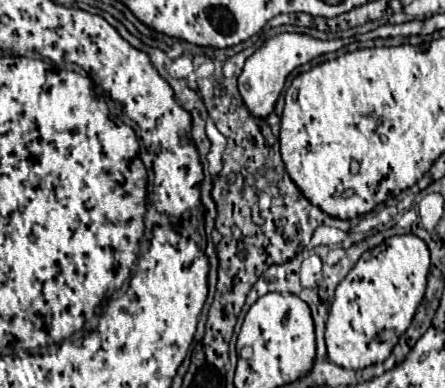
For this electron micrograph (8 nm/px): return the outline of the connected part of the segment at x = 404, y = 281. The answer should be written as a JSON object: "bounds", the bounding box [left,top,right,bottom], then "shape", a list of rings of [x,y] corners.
{"bounds":[325,235,429,369],"shape":[[[397,235],[385,239],[381,245],[365,251],[361,259],[355,263],[355,267],[349,271],[349,277],[345,277],[337,291],[335,299],[331,303],[331,311],[327,317],[325,327],[325,343],[327,353],[333,363],[337,363],[343,369],[365,369],[375,363],[383,363],[389,355],[399,337],[407,331],[415,309],[419,307],[425,285],[427,285],[427,273],[429,273],[429,249],[417,235]]]}

